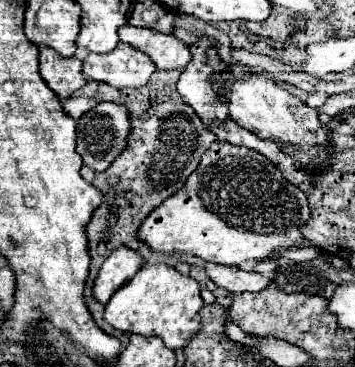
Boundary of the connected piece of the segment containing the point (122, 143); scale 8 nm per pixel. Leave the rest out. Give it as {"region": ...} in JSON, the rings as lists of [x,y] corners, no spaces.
{"region":[[[103,102],[95,106],[93,110],[85,112],[77,120],[77,152],[81,154],[83,162],[89,168],[93,168],[95,172],[103,172],[125,150],[129,140],[129,130],[131,130],[131,122],[129,122],[129,112],[125,110],[125,106],[117,102]]]}

